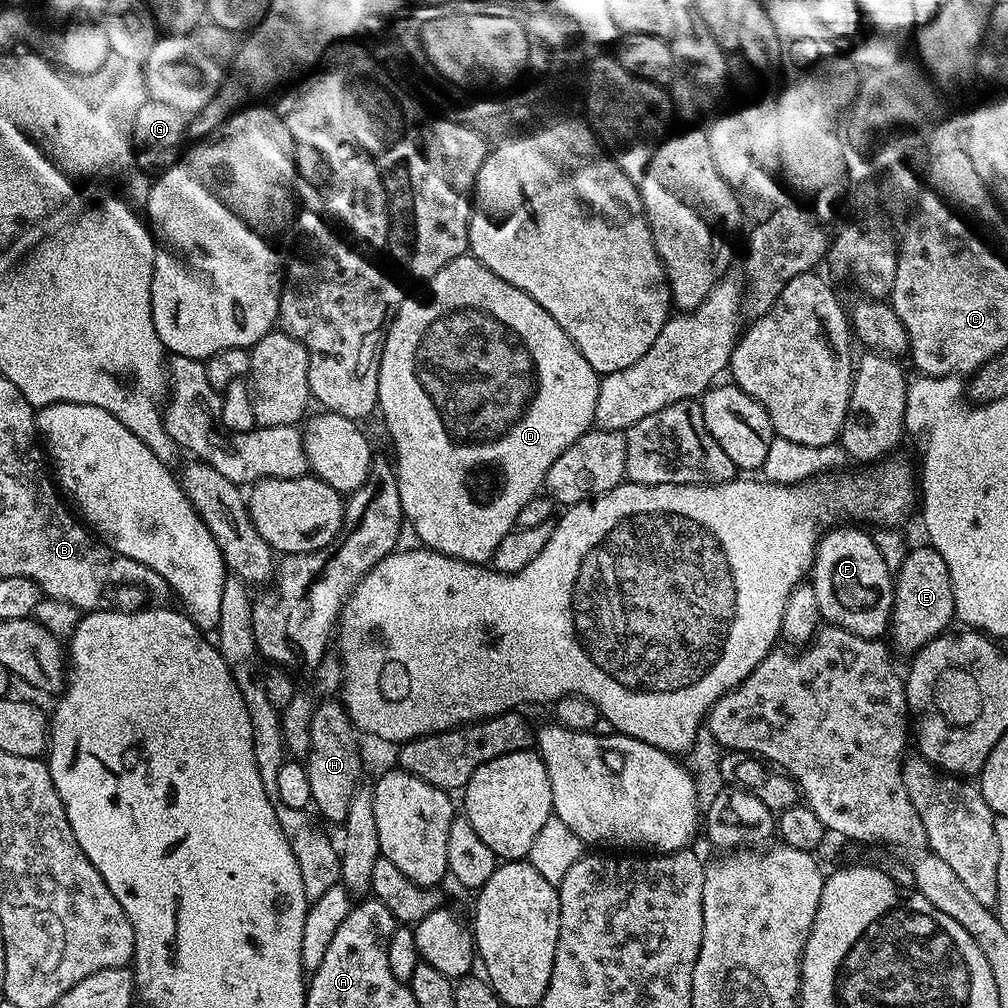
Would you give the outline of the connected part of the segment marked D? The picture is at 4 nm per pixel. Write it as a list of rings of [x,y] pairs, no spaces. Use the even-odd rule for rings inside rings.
[[[465,254],[454,258],[454,262],[442,266],[438,274],[426,281],[425,288],[428,289],[421,296],[405,296],[396,311],[396,317],[388,327],[378,370],[378,412],[379,415],[384,415],[388,436],[396,447],[394,467],[398,494],[407,523],[412,523],[412,528],[420,539],[417,541],[425,548],[464,560],[468,564],[484,564],[491,561],[492,555],[498,550],[498,542],[502,542],[502,538],[506,538],[506,534],[516,528],[516,519],[522,506],[526,506],[526,502],[530,502],[530,498],[534,498],[544,488],[546,474],[550,466],[554,466],[558,454],[562,454],[566,446],[573,444],[583,432],[593,427],[600,376],[592,369],[590,362],[582,358],[578,346],[574,346],[566,330],[562,330],[562,326],[558,326],[558,322],[554,322],[554,318],[550,318],[550,314],[546,314],[546,310],[542,310],[542,306],[538,306],[538,302],[534,302],[530,294],[498,278],[498,274],[482,266],[482,262],[475,256]]]

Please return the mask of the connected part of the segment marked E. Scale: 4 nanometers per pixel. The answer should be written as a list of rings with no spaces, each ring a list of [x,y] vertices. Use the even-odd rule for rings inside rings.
[[[909,547],[902,566],[894,572],[890,644],[897,653],[915,654],[937,636],[945,635],[949,631],[948,623],[953,623],[956,614],[954,586],[950,582],[950,570],[946,570],[946,561],[938,550],[923,547]]]

